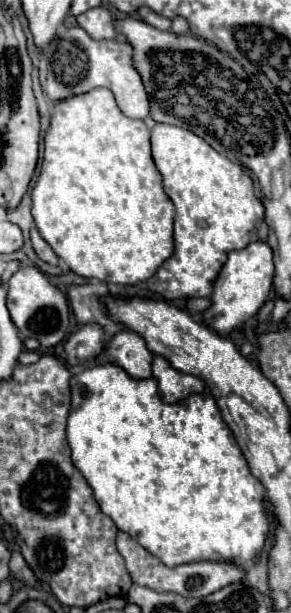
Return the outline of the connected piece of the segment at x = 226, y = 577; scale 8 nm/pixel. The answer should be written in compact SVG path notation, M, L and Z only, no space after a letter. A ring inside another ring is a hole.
M127 533L117 535L117 547L127 563L127 571L137 585L145 585L155 591L173 591L183 597L205 597L217 591L219 587L225 587L227 583L241 581L245 577L243 569L233 563L215 563L215 561L199 561L199 563L187 563L179 567L165 567L155 555L151 555L147 549L143 549L133 537Z

